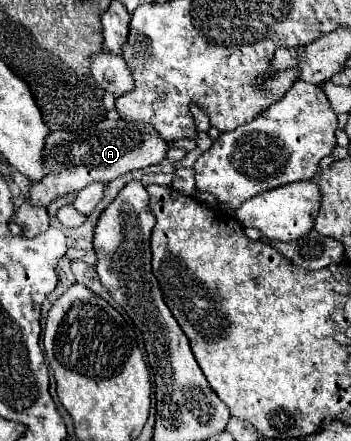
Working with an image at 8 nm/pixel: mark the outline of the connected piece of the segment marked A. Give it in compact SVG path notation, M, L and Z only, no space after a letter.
M102 120L90 130L50 132L42 150L42 164L48 168L48 174L38 182L30 182L28 204L34 208L46 208L56 198L82 190L92 182L108 184L130 170L162 162L166 150L168 142L162 142L150 126L138 126L136 122Z

